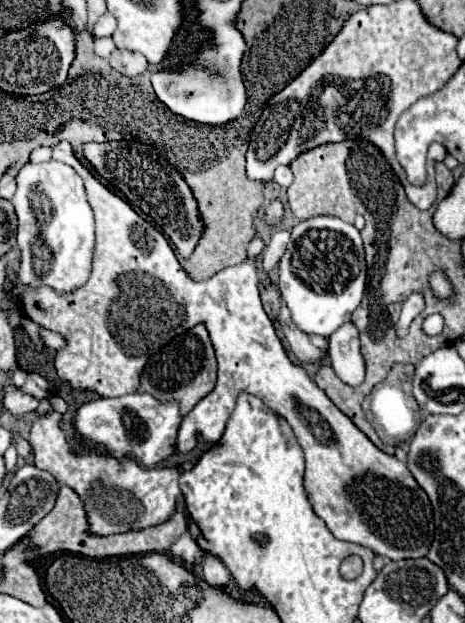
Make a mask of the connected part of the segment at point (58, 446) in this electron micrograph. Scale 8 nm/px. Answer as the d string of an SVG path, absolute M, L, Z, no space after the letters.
M50 411L32 425L30 445L34 449L34 463L38 469L52 473L60 485L68 485L80 495L86 505L90 531L94 535L144 529L172 517L176 509L176 499L180 497L178 469L142 469L130 459L124 459L120 465L120 461L114 457L90 453L82 443L74 445L68 441L66 433L60 429L60 421L62 415Z

